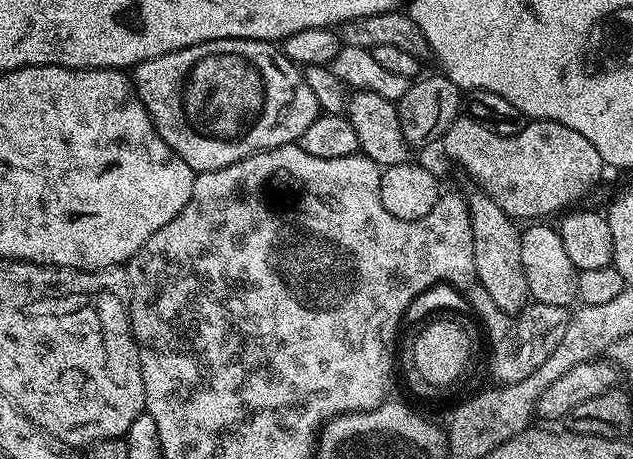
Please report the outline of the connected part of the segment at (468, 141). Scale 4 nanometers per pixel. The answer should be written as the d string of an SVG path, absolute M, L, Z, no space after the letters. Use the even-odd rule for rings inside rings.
M458 117L447 129L443 146L514 221L541 221L549 217L545 215L580 204L577 202L600 181L603 172L599 149L583 133L546 119L526 122L518 135L500 135L479 121Z

